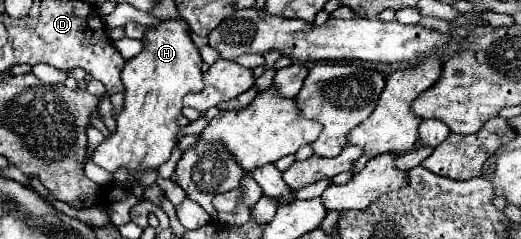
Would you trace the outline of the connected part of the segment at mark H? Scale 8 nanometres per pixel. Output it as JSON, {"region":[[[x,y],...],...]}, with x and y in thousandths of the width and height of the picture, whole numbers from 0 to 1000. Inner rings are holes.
{"region":[[[328,79],[328,88],[309,88],[298,113],[282,113],[278,146],[274,146],[274,213],[267,230],[259,230],[255,247],[248,247],[232,297],[232,339],[240,356],[240,456],[236,473],[225,490],[225,556],[213,565],[209,582],[202,582],[179,640],[175,674],[190,699],[198,699],[202,715],[217,724],[228,699],[244,699],[251,715],[251,732],[278,715],[282,699],[301,707],[309,682],[317,682],[332,632],[332,615],[340,607],[336,573],[344,556],[344,523],[340,523],[340,490],[347,481],[351,456],[351,406],[359,389],[374,389],[390,372],[390,305],[386,305],[386,272],[390,247],[382,230],[382,205],[370,188],[367,172],[367,121],[351,79]]]}

